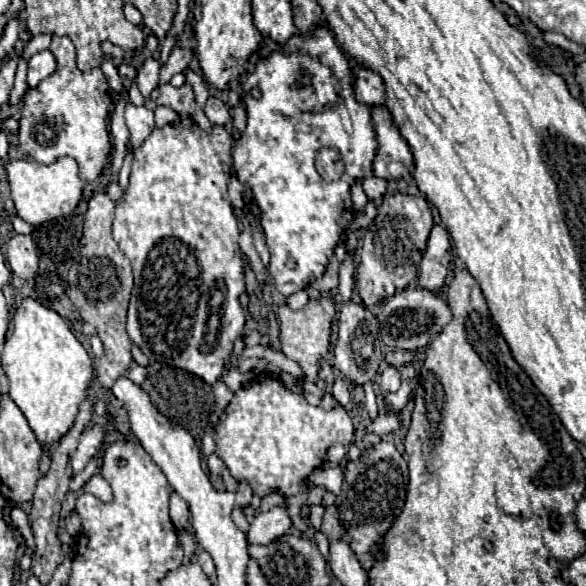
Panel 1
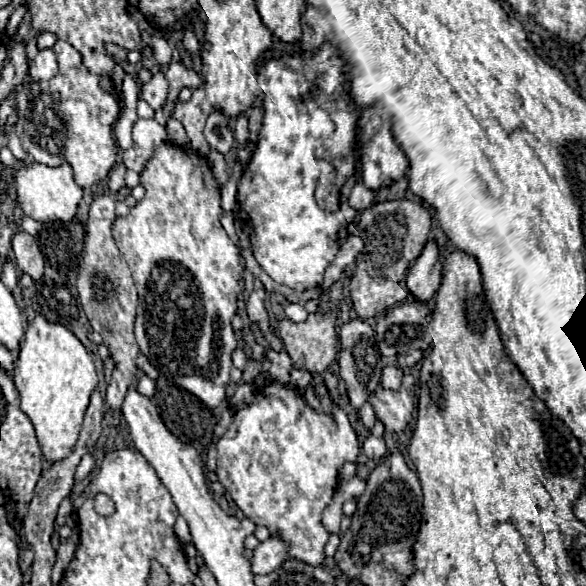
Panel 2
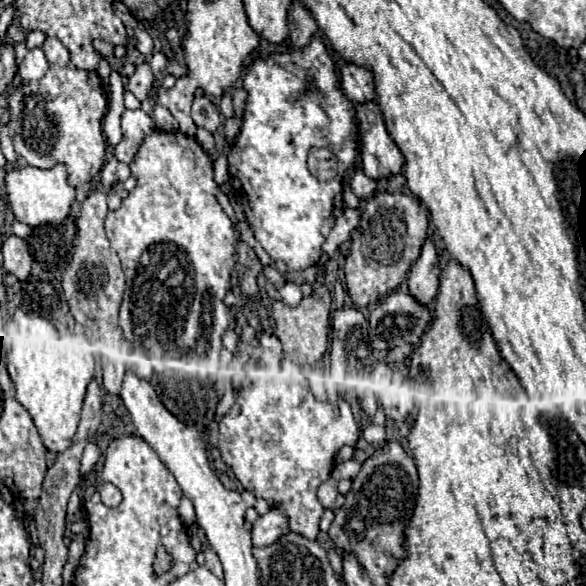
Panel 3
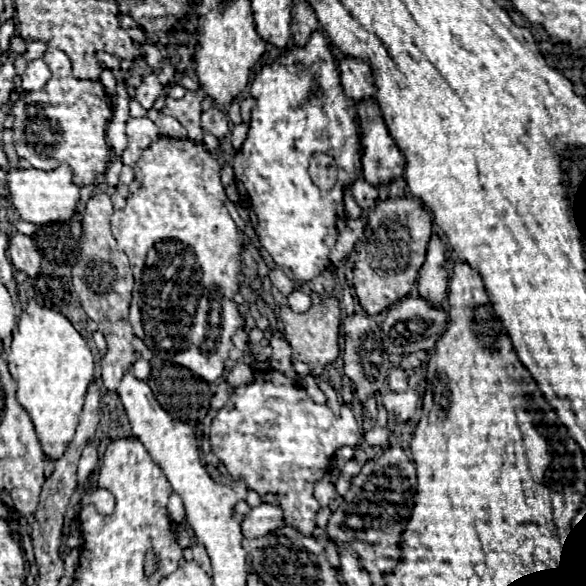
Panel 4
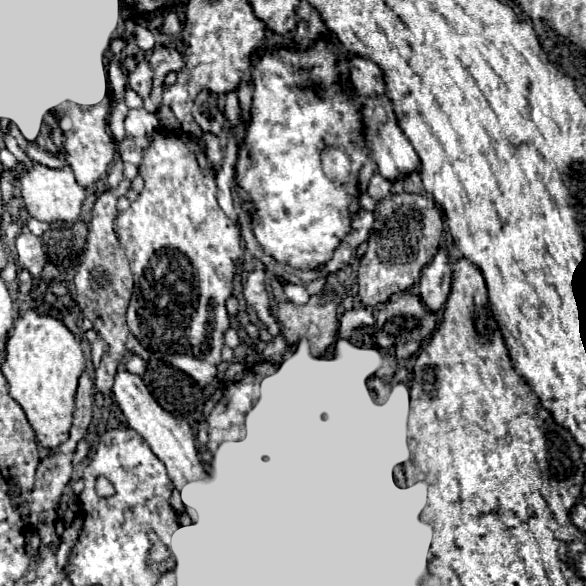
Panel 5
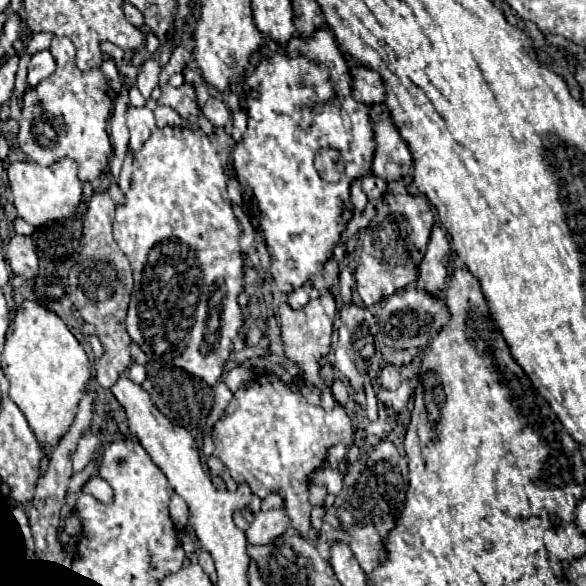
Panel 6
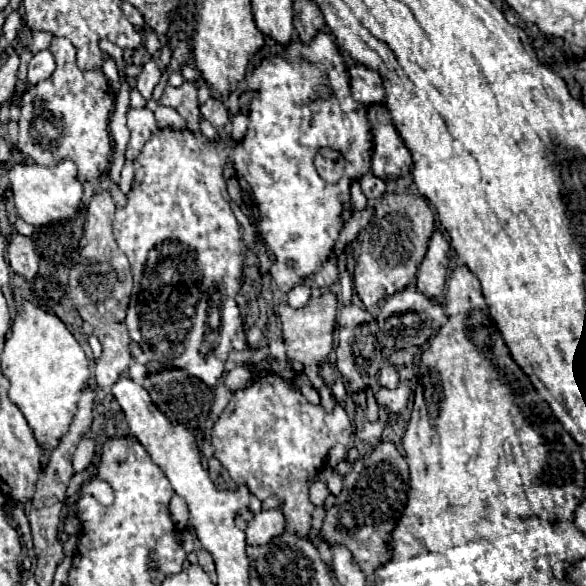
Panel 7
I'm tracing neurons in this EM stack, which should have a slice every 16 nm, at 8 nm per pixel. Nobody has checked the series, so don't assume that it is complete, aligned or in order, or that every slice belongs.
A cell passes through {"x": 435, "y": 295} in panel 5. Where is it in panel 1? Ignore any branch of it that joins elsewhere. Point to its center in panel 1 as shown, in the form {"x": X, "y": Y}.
{"x": 434, "y": 269}

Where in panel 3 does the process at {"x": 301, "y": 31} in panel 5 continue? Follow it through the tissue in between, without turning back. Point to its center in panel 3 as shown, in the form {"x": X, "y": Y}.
{"x": 303, "y": 26}

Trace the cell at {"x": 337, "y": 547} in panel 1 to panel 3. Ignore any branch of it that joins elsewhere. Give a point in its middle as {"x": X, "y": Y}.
{"x": 358, "y": 582}

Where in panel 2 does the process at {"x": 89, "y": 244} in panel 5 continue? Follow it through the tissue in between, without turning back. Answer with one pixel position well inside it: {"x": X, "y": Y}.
{"x": 108, "y": 292}

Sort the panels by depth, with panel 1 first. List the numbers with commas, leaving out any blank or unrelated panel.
1, 6, 7, 4, 3, 2, 5

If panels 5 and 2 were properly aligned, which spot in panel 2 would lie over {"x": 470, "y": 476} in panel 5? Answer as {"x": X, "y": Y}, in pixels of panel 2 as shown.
{"x": 483, "y": 485}

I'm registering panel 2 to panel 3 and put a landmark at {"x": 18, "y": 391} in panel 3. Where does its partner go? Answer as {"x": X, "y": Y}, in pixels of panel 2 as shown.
{"x": 23, "y": 401}

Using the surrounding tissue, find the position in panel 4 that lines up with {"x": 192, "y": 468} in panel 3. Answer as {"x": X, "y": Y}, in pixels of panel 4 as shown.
{"x": 183, "y": 465}

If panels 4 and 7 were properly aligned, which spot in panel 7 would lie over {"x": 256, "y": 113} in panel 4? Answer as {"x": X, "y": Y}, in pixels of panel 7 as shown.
{"x": 257, "y": 106}

